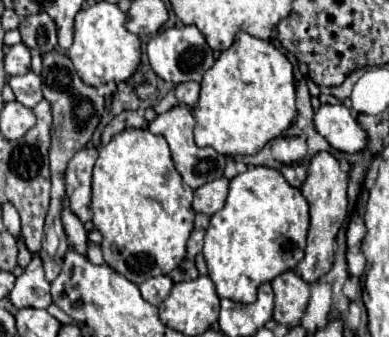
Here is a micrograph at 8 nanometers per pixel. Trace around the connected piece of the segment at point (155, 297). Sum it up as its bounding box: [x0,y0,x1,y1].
[139,276,173,304]

